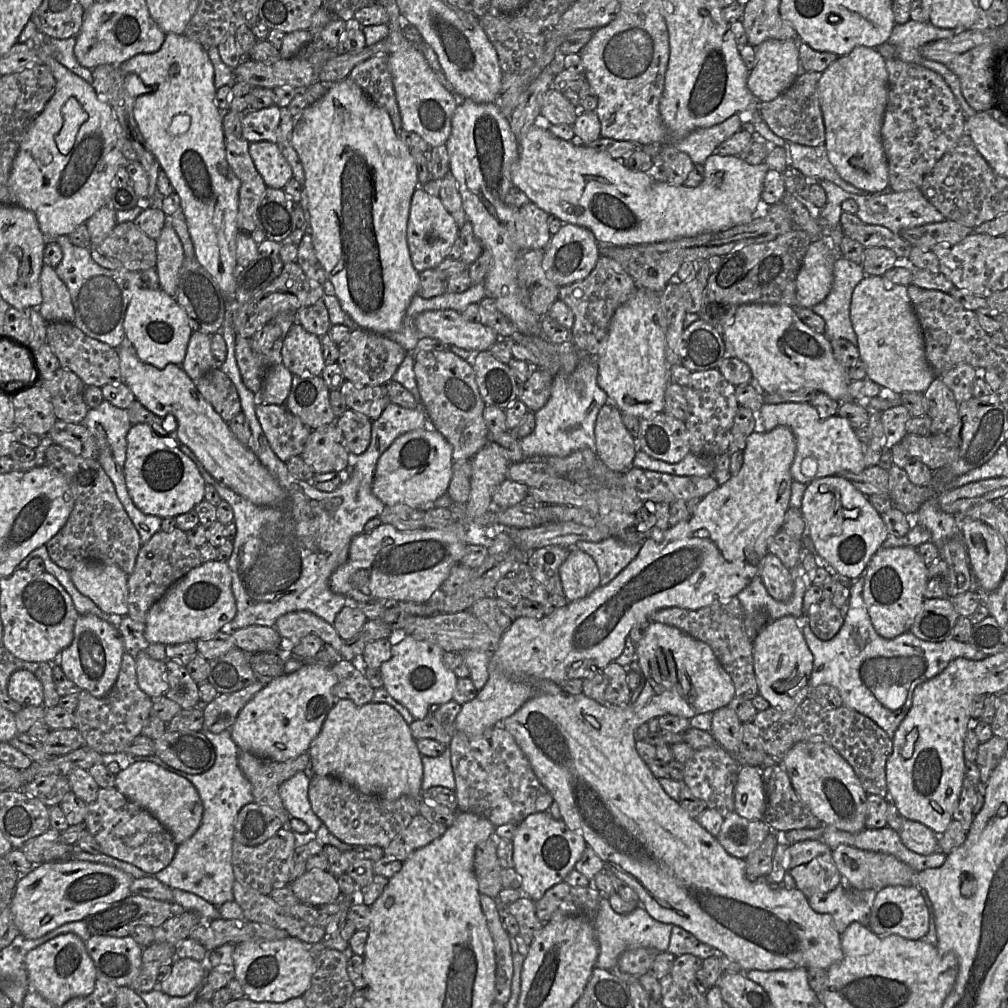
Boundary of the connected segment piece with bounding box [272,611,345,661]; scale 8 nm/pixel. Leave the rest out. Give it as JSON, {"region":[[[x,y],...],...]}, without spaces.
{"region":[[[310,611],[286,613],[280,616],[272,627],[281,637],[280,648],[283,652],[278,652],[278,654],[283,661],[292,657],[291,650],[294,645],[309,634],[317,635],[337,652],[345,642],[338,635],[332,624]]]}

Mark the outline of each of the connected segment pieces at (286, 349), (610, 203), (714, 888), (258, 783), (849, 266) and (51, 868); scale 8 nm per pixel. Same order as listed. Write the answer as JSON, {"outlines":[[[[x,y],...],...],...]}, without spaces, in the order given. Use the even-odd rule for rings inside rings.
{"outlines":[[[[295,323],[283,338],[281,364],[299,377],[321,376],[326,367],[319,336],[307,332]]],[[[531,127],[527,133],[518,140],[519,157],[512,169],[511,180],[513,187],[522,191],[530,200],[549,215],[559,218],[563,224],[575,224],[589,229],[595,236],[599,244],[613,244],[617,247],[635,246],[641,244],[650,244],[663,241],[677,240],[697,236],[703,233],[726,230],[728,228],[750,222],[759,215],[760,208],[763,205],[761,201],[761,192],[766,173],[770,169],[766,163],[759,165],[750,165],[739,158],[739,156],[721,155],[713,153],[705,160],[704,179],[697,187],[687,187],[685,185],[672,185],[664,180],[660,180],[652,173],[645,171],[635,172],[628,169],[620,160],[615,160],[605,152],[599,152],[589,148],[581,143],[565,141],[554,137],[548,130],[539,127]]],[[[649,621],[645,634],[635,644],[635,649],[636,662],[645,679],[645,684],[634,703],[620,705],[600,704],[583,693],[576,695],[569,694],[564,692],[559,684],[550,680],[542,680],[536,684],[536,694],[500,724],[513,736],[517,745],[527,757],[536,777],[558,804],[561,819],[565,825],[571,830],[578,831],[586,841],[587,846],[591,847],[602,860],[604,868],[616,874],[636,892],[640,905],[643,906],[653,919],[673,926],[679,926],[688,931],[699,941],[718,950],[719,954],[725,955],[737,962],[741,966],[742,973],[750,970],[829,969],[843,958],[840,942],[841,935],[834,927],[832,916],[815,912],[810,907],[806,896],[797,888],[788,889],[782,884],[772,883],[768,880],[767,876],[757,880],[748,879],[745,871],[745,859],[737,858],[727,853],[712,834],[705,830],[696,819],[692,818],[677,801],[669,797],[636,750],[635,731],[640,724],[646,723],[652,718],[672,714],[690,719],[701,713],[714,712],[728,706],[735,697],[735,687],[731,677],[725,671],[709,645],[671,625]]],[[[242,750],[238,754],[238,766],[251,784],[254,802],[274,811],[282,822],[282,827],[288,827],[291,816],[279,796],[279,787],[299,771],[305,770],[309,764],[307,752],[283,762],[258,757]]],[[[838,257],[833,269],[833,283],[829,294],[812,310],[825,321],[824,335],[828,340],[846,339],[857,345],[857,335],[850,319],[852,293],[865,278],[862,265]]],[[[74,859],[43,863],[20,875],[10,911],[20,935],[37,939],[66,923],[84,920],[98,907],[129,897],[132,880],[124,871],[99,863]]]]}

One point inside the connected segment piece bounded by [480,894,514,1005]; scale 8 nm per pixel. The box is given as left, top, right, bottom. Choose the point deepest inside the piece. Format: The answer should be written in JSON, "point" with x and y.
{"point":[504,967]}

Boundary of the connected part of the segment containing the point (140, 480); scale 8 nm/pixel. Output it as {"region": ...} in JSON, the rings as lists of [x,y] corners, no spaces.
{"region":[[[143,423],[131,425],[126,438],[125,484],[141,512],[161,519],[175,518],[204,500],[204,479],[195,462],[178,448],[178,440],[161,437]]]}

